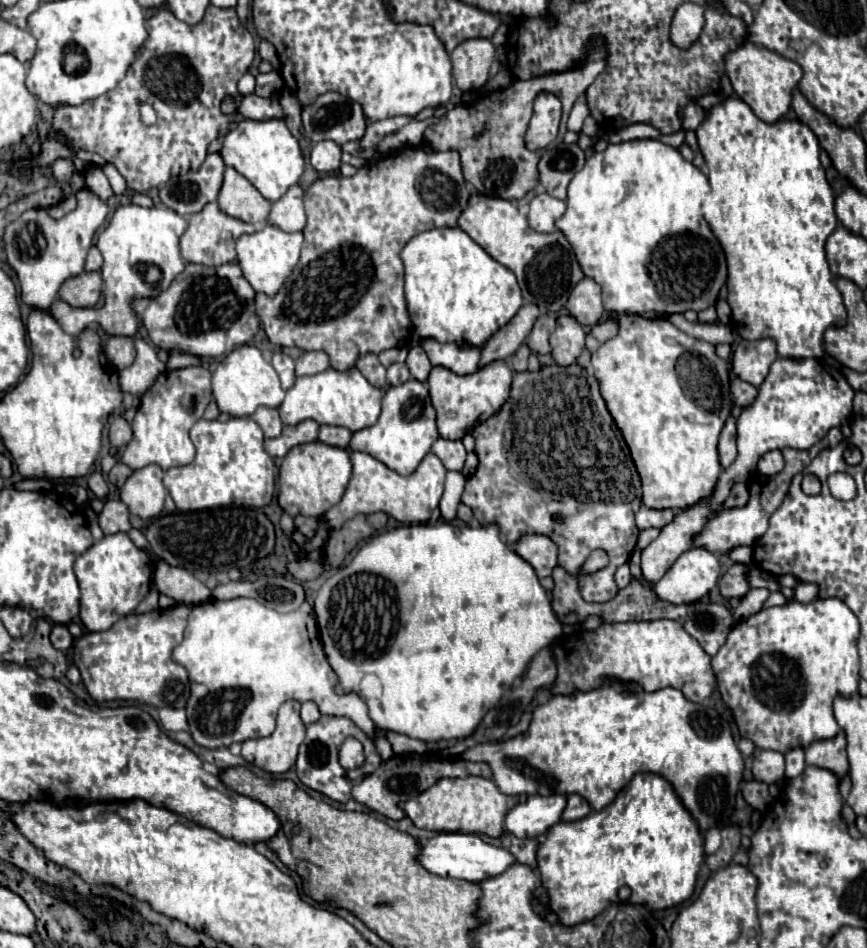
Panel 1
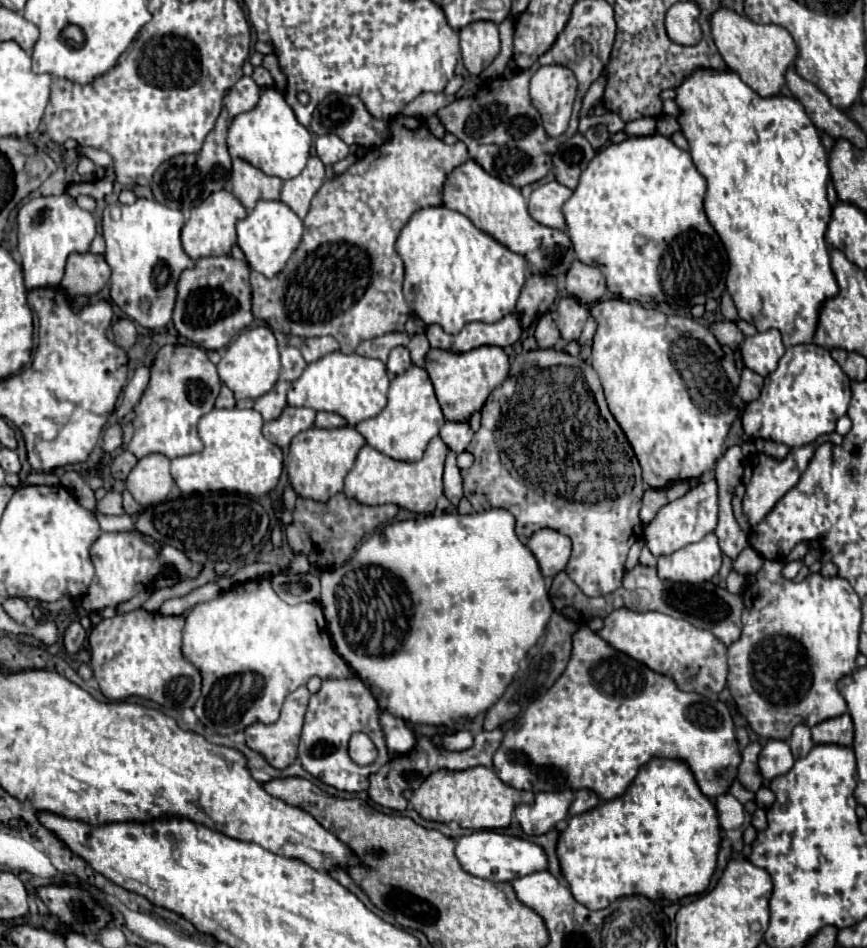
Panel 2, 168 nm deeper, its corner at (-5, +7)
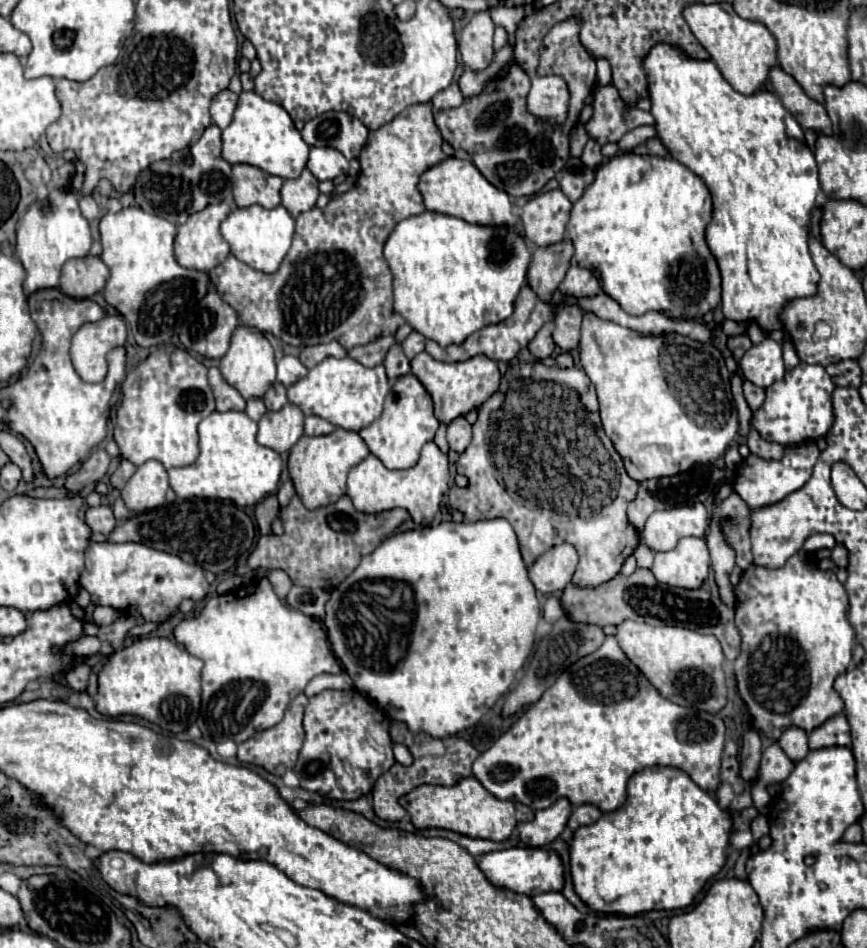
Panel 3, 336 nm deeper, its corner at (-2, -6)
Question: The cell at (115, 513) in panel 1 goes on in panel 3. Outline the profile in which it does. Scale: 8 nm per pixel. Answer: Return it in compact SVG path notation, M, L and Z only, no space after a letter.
M98 506L98 508L88 508L86 512L86 522L94 532L110 534L116 528L116 520L112 514L110 506Z

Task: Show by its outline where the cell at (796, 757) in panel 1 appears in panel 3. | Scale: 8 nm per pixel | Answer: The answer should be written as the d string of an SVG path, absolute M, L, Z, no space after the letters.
M788 728L788 730L780 736L778 744L780 744L780 748L784 750L784 754L786 754L792 762L802 760L802 758L810 752L810 748L808 748L808 736L806 736L806 732L804 732L802 728Z

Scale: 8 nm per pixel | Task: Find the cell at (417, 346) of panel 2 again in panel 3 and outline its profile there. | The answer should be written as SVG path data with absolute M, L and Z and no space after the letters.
M412 332L404 342L402 342L402 348L404 348L404 354L412 360L416 354L424 352L424 336L418 334L418 332Z

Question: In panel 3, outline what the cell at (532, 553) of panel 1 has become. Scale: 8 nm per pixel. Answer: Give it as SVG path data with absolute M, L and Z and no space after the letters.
M560 544L538 556L538 560L530 566L528 574L534 588L542 594L560 592L570 580L578 564L578 554L574 546Z

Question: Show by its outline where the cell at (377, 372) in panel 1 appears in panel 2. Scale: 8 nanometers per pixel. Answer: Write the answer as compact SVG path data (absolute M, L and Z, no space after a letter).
M385 333L381 337L375 337L375 339L369 339L369 341L363 341L357 345L357 353L363 355L363 357L375 357L375 359L381 359L381 361L387 361L389 357L389 351L397 345L407 345L409 343L409 335L407 333Z

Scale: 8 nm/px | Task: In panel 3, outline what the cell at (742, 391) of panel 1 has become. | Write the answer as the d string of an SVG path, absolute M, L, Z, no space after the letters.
M744 382L744 396L746 396L746 402L748 402L748 406L750 406L750 410L754 412L754 410L758 410L760 406L762 406L762 402L764 402L764 388L758 388L758 386L754 386L752 382Z

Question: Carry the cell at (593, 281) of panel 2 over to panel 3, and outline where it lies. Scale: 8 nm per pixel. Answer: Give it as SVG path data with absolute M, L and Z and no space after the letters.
M578 264L570 266L558 290L568 298L588 298L588 296L598 296L602 292L596 276L590 270L580 268Z

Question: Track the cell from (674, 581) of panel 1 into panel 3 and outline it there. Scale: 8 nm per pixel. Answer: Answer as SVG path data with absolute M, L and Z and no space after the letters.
M682 538L670 552L654 556L652 574L658 582L678 588L700 588L710 572L710 554L702 538Z

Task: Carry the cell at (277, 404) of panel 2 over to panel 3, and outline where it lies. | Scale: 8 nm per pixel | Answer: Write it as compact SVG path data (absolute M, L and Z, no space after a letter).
M274 382L272 388L270 388L270 390L266 392L266 396L264 396L266 408L272 410L272 412L276 412L276 410L280 410L286 402L288 402L288 400L286 400L286 388L284 388L280 382Z

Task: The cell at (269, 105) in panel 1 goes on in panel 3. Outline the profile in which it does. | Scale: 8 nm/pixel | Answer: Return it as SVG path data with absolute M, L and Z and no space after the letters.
M222 90L210 104L210 114L212 114L212 122L216 126L220 126L222 130L232 122L234 110L238 106L238 94L230 92L230 90Z

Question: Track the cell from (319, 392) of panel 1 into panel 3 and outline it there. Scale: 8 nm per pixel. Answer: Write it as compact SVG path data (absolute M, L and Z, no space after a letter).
M326 358L308 374L288 388L288 402L298 406L306 416L320 416L336 428L360 432L370 426L380 414L384 396L390 390L384 366L366 368L352 358Z

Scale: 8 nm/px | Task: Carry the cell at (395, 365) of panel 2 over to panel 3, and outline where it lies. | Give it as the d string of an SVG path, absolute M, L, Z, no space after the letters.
M396 344L390 348L390 352L386 354L386 360L384 360L384 368L386 368L386 376L390 380L396 380L404 374L410 374L410 360L402 352L402 346Z

